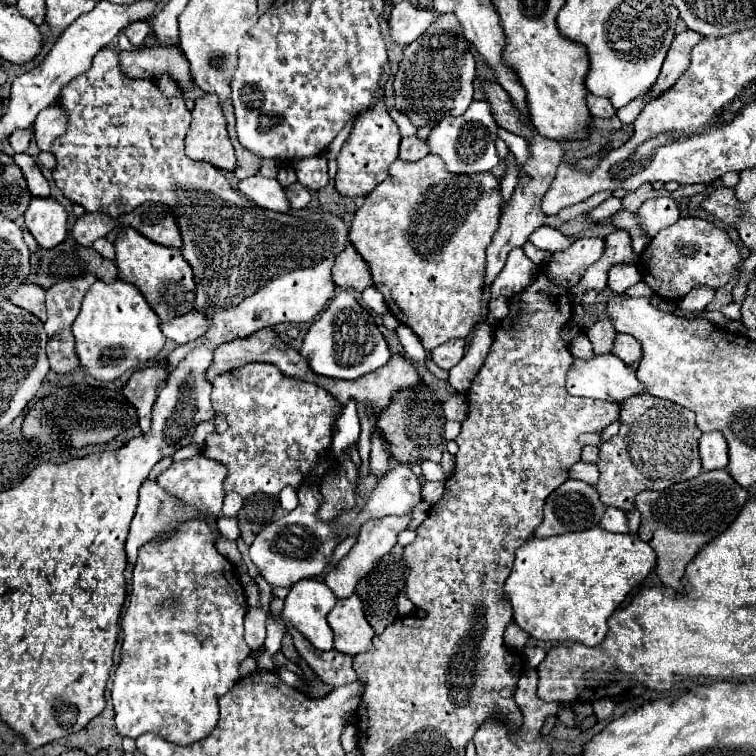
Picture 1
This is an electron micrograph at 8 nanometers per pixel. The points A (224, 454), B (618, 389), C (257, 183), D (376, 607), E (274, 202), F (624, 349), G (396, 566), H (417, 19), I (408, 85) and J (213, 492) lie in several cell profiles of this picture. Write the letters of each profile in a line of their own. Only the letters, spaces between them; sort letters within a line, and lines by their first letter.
A
B
C E
D G
F
H
I
J

